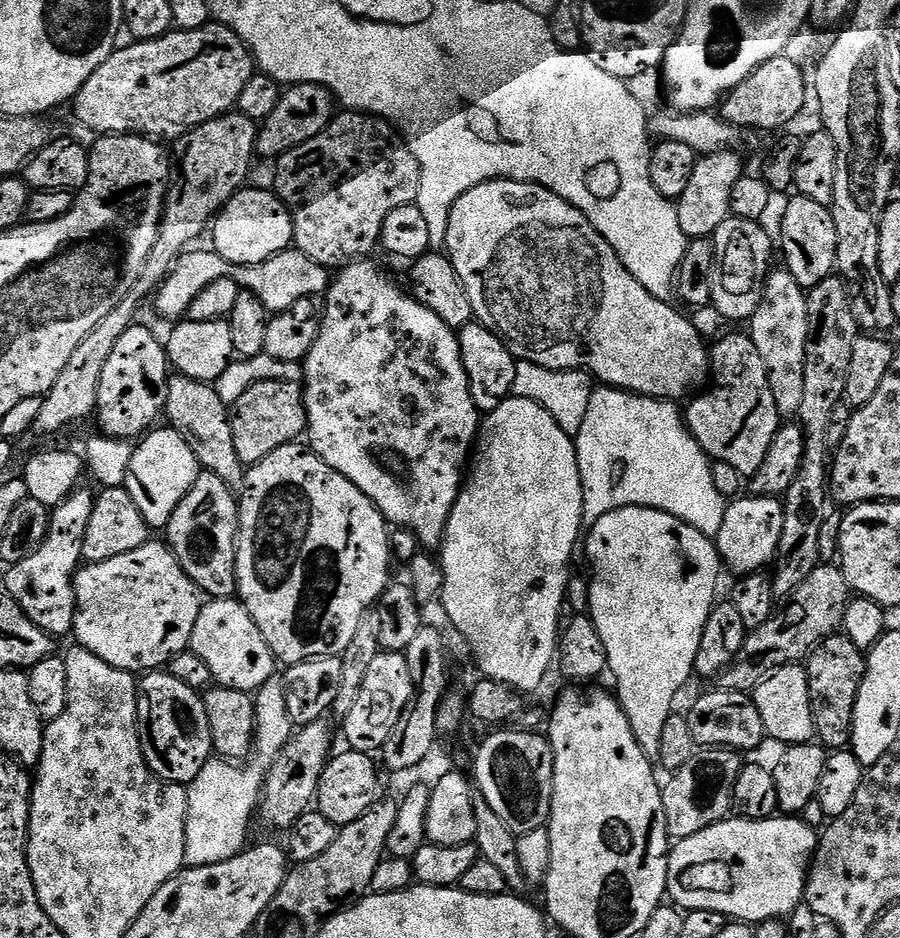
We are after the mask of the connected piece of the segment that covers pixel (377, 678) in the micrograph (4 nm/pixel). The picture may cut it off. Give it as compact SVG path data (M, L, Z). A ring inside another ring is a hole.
M383 650L374 658L366 679L362 682L362 694L358 694L358 702L350 709L350 714L342 721L344 740L353 752L376 754L394 734L402 714L412 701L414 691L414 666L402 652L385 652Z

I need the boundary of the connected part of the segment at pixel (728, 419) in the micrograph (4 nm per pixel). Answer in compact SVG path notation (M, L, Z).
M732 332L729 336L723 336L721 335L715 341L717 344L713 343L710 348L710 376L714 383L697 395L701 396L689 406L688 412L686 408L686 427L709 458L729 463L744 478L751 478L760 469L762 462L766 462L770 446L782 426L782 417L774 402L774 390L770 390L766 362L762 362L762 354L758 354L758 346L754 346L751 335L744 333L743 336L740 332Z

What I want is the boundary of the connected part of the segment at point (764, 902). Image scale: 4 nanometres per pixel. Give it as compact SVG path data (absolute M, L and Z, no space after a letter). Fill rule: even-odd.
M777 814L771 820L719 820L714 826L698 830L698 834L690 834L690 838L675 841L671 845L667 899L677 909L688 912L714 910L736 922L787 918L804 899L804 884L808 880L808 869L816 854L817 843L817 829L805 824L803 819L788 814Z

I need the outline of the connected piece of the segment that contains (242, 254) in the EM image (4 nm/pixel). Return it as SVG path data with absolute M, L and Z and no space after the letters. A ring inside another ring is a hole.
M245 186L234 195L226 203L223 208L216 214L216 219L210 225L210 236L212 232L211 247L214 251L221 255L226 262L251 265L265 263L268 259L274 258L278 253L284 252L293 247L294 226L292 225L292 213L289 212L287 206L281 202L275 191L264 188L251 188Z

